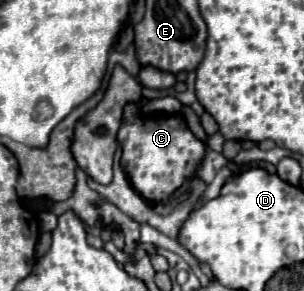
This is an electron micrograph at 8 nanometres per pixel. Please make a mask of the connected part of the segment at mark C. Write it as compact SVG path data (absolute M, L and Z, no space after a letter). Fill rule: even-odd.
M128 104L118 140L122 142L122 168L134 186L150 202L168 202L170 196L200 168L206 146L190 132L182 116L138 116L138 106Z

